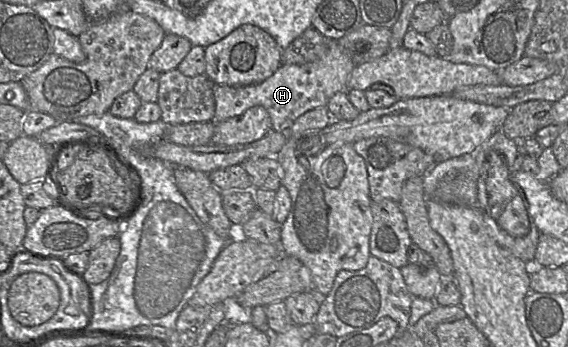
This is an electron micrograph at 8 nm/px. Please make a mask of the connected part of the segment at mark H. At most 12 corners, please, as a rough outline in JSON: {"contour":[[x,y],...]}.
{"contour":[[338,41],[248,86],[214,84],[211,122],[262,106],[272,130],[346,91],[355,66]]}

